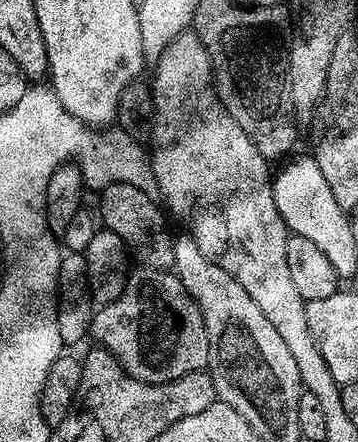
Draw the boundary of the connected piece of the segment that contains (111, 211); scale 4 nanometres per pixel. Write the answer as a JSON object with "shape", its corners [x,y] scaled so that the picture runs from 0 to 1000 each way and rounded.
{"shape":[[[349,412],[296,419],[279,434],[288,437],[277,443],[274,495],[285,514],[327,529],[327,538],[338,538],[363,586],[380,600],[405,606],[475,609],[486,600],[489,534],[466,518],[469,491],[447,455],[436,446],[405,439],[405,430],[383,430],[383,421],[360,421]]]}

